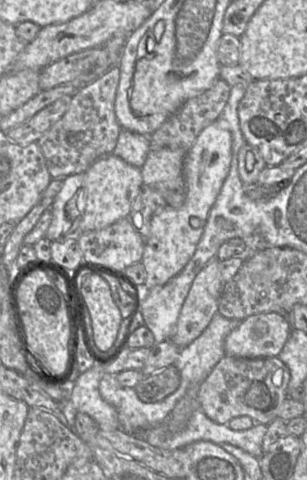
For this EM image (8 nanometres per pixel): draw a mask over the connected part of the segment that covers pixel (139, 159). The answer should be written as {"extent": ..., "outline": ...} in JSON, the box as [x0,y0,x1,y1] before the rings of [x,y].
{"extent":[112,128,151,168],"outline":[[[122,128],[112,154],[132,166],[141,168],[150,150],[151,145],[148,136]]]}

